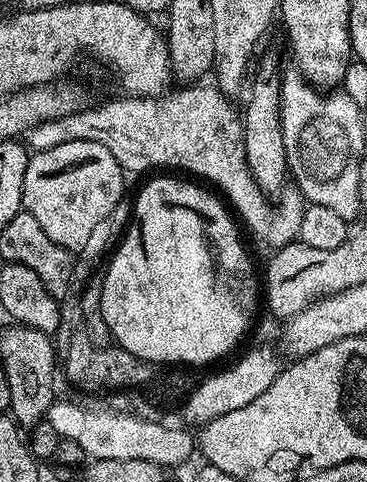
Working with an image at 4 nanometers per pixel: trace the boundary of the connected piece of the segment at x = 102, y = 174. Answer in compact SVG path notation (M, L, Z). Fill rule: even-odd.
M68 141L59 143L59 147L51 147L42 153L34 152L27 163L27 171L23 175L23 195L21 204L24 212L35 215L39 227L47 231L50 239L55 239L70 251L78 251L93 237L93 232L113 213L113 208L121 201L121 192L125 189L125 177L121 164L103 147L103 143L94 141Z

